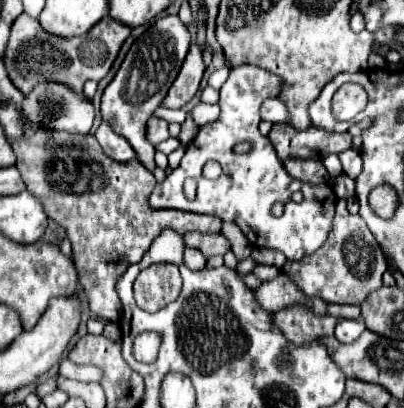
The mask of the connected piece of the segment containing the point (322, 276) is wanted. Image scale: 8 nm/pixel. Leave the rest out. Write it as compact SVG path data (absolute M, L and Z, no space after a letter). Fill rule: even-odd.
M338 199L334 227L326 243L302 261L288 261L282 269L306 295L316 295L338 305L360 305L372 291L382 287L382 273L388 269L388 263L364 219L360 219L360 215L350 215L346 201Z

